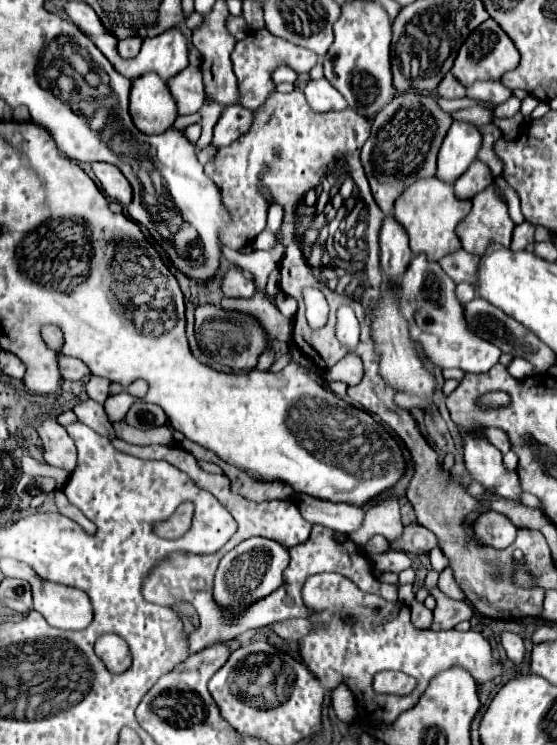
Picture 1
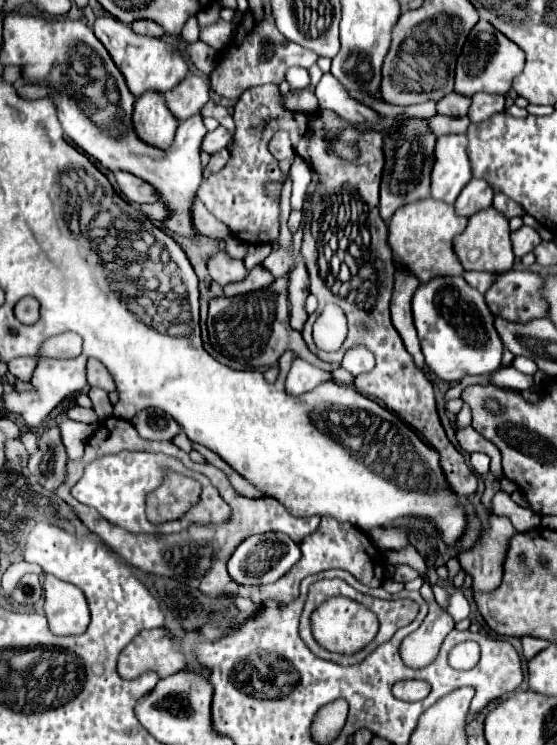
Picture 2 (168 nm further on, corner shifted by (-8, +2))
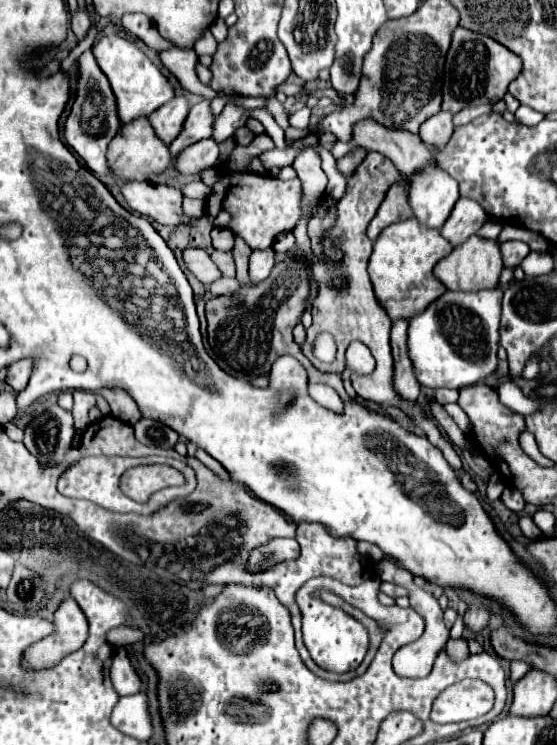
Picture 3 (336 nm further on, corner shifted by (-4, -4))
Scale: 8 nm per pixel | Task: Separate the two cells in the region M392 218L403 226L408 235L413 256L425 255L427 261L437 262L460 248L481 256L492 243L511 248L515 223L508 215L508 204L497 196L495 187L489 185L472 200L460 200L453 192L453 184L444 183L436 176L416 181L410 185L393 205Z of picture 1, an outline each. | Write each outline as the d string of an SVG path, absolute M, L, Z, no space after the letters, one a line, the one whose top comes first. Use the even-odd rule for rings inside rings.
M432 176L410 185L400 198L396 199L391 216L407 233L413 256L423 254L427 261L437 262L461 248L455 229L470 213L471 208L471 200L456 198L453 184L444 183Z
M489 185L471 200L470 213L456 226L455 233L461 249L481 256L492 243L511 248L515 223L508 215L508 204L497 196L495 187Z

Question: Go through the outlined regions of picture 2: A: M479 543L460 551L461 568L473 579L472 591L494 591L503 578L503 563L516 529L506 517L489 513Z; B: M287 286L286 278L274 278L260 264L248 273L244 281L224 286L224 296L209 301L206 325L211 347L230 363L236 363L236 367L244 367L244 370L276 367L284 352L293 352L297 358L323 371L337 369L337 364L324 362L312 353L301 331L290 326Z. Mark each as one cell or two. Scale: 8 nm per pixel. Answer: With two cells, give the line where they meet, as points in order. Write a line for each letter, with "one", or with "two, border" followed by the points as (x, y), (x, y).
A: one
B: two, border (275, 278), (268, 286), (257, 290), (235, 296), (224, 296)

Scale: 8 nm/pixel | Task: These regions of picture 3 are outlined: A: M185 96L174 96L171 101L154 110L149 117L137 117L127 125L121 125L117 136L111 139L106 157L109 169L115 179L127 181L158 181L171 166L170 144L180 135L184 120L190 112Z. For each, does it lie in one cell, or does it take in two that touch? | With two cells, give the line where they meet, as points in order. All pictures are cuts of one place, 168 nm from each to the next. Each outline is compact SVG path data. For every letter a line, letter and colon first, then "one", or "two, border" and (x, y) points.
A: two, border (147, 117), (151, 129), (168, 146)

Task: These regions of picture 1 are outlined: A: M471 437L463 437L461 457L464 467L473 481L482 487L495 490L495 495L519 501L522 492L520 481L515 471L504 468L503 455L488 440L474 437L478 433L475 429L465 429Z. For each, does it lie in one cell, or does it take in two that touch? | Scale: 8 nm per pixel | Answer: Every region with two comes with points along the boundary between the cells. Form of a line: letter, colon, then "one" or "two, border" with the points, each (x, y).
A: one

